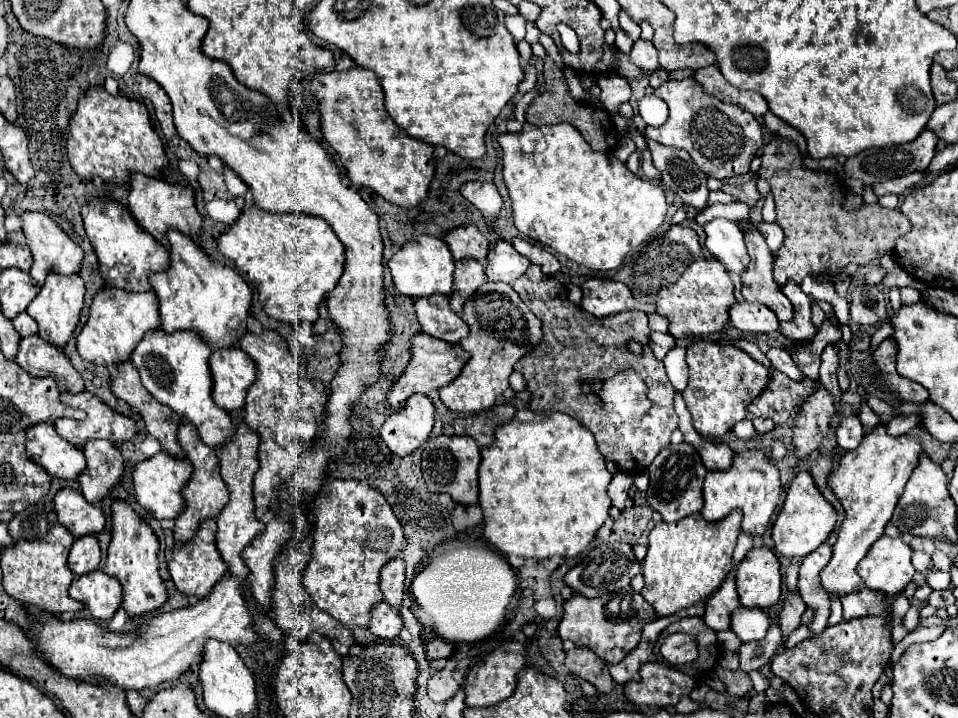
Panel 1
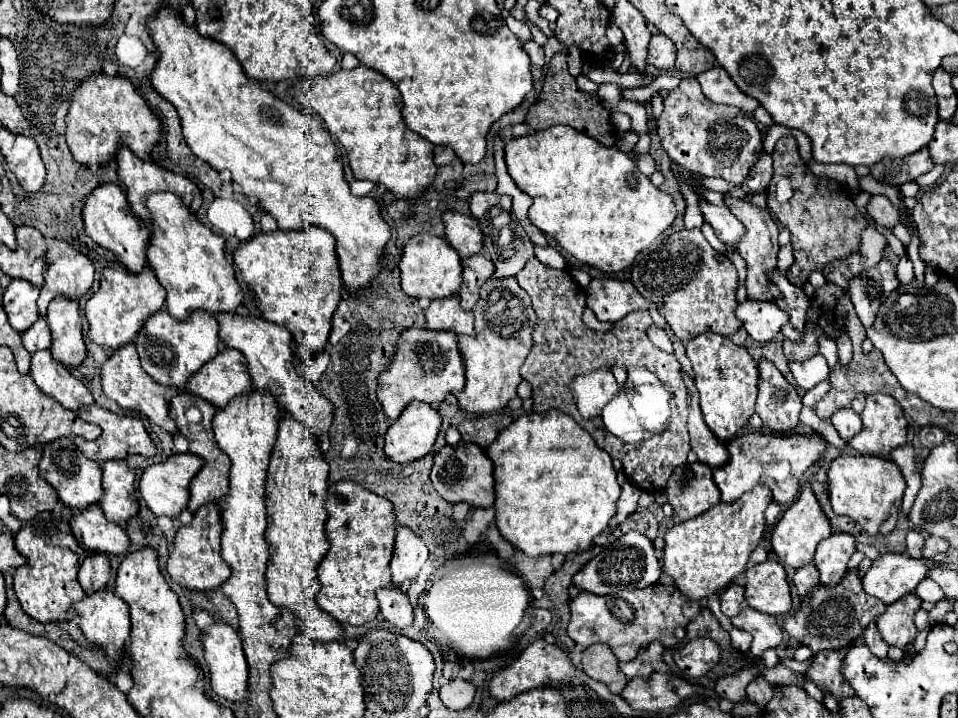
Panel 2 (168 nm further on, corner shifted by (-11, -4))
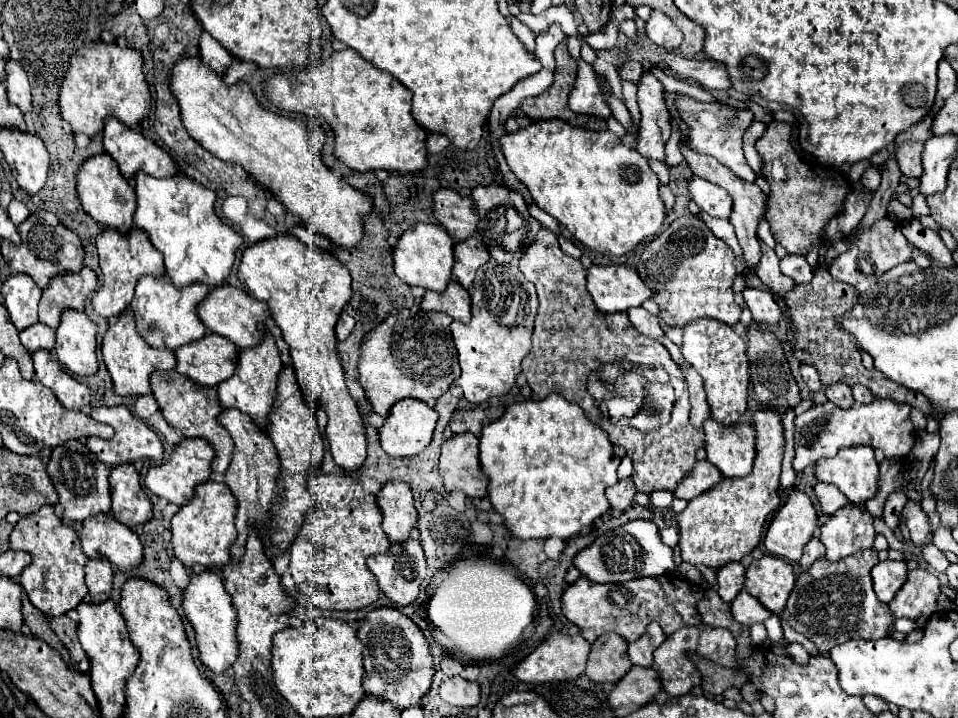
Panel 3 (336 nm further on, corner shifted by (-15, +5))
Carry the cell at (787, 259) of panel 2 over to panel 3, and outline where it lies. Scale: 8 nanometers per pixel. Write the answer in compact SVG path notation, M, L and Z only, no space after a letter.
M787 255L785 259L781 259L781 271L783 275L791 277L797 285L809 283L813 279L813 269L807 263L807 259L801 255Z

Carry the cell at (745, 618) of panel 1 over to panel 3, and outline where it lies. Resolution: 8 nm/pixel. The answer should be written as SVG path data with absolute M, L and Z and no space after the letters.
M741 591L731 603L731 615L737 619L737 623L755 625L755 623L763 623L771 613L753 595Z

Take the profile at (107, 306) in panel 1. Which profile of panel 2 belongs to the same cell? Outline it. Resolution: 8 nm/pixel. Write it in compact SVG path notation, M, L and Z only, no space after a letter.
M113 262L101 274L101 288L85 304L85 316L89 320L89 338L105 350L123 348L135 342L135 336L139 336L139 328L143 328L143 324L155 312L161 312L163 306L165 292L151 268L145 268L139 274L129 274L119 262Z

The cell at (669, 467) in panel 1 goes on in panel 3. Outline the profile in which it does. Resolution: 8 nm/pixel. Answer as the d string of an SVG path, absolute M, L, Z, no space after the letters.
M707 459L697 461L693 465L693 469L687 471L687 475L681 479L681 483L677 485L677 489L673 493L675 493L675 497L691 501L693 497L697 497L697 495L705 493L707 489L711 489L713 485L717 485L721 479L723 479L723 475L713 463L709 463Z

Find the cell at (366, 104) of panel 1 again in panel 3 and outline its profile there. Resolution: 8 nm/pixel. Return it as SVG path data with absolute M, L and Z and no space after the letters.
M353 49L333 51L329 59L325 59L323 63L307 65L295 73L275 73L273 77L265 79L263 91L273 107L281 111L305 113L311 119L327 123L335 135L335 145L333 145L335 157L353 171L385 169L385 171L409 173L427 167L427 151L425 151L427 133L423 127L417 125L417 121L411 115L411 91L403 87L403 83L399 83L393 75L375 69Z

